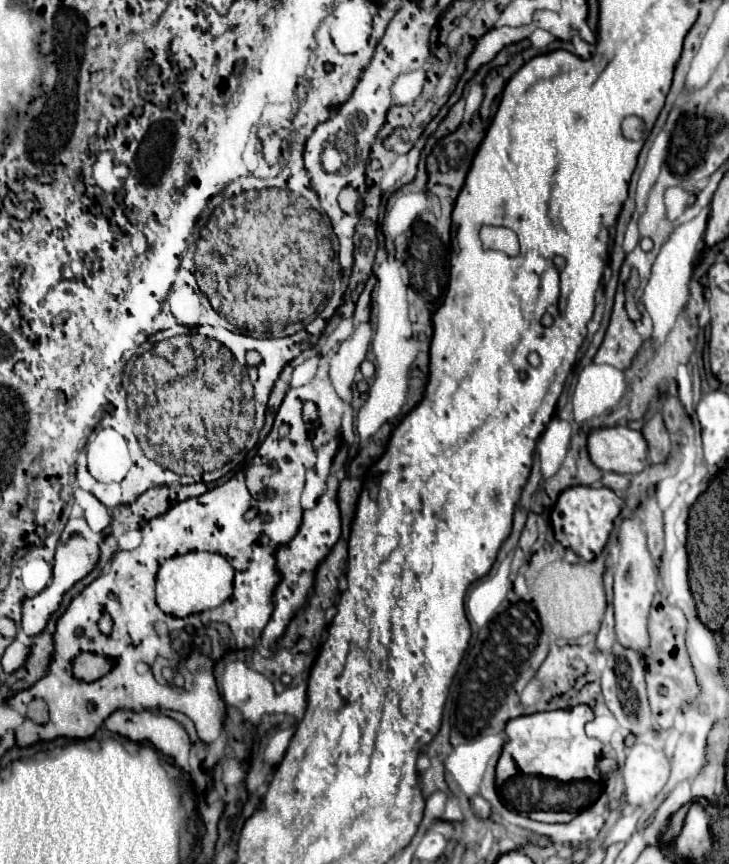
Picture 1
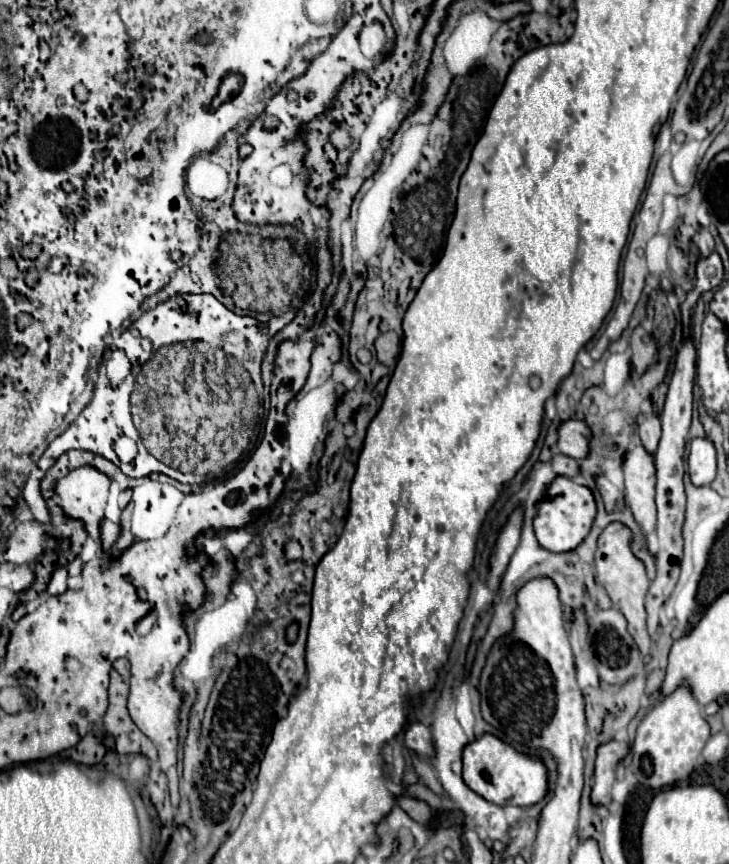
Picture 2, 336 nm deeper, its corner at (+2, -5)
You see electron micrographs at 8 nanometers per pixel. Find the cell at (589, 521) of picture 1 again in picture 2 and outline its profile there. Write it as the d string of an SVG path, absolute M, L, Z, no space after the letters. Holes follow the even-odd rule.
M557 475L549 483L543 497L535 503L535 509L537 509L537 513L533 517L533 527L535 527L537 541L541 547L555 551L555 553L575 549L587 537L587 533L593 525L595 513L597 513L593 493L587 487L583 487L563 475Z

